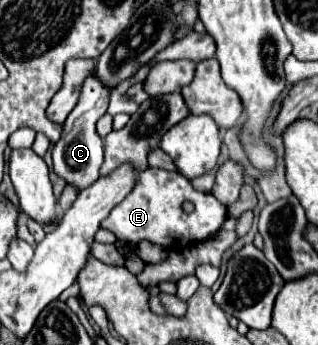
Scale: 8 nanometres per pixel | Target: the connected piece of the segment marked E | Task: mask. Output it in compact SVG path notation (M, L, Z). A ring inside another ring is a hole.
M147 168L141 172L135 190L111 210L111 214L101 222L101 228L113 232L117 240L123 240L129 246L137 246L141 240L147 240L165 250L183 250L219 232L225 218L227 208L215 200L213 194L195 190L185 176L159 168ZM185 202L193 204L191 214L183 210Z

